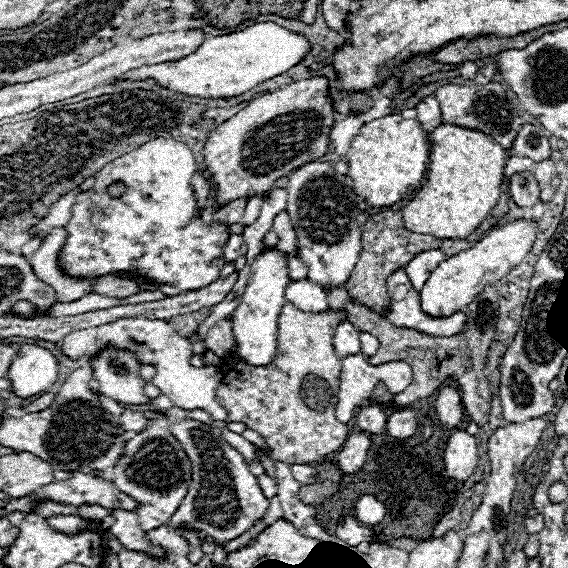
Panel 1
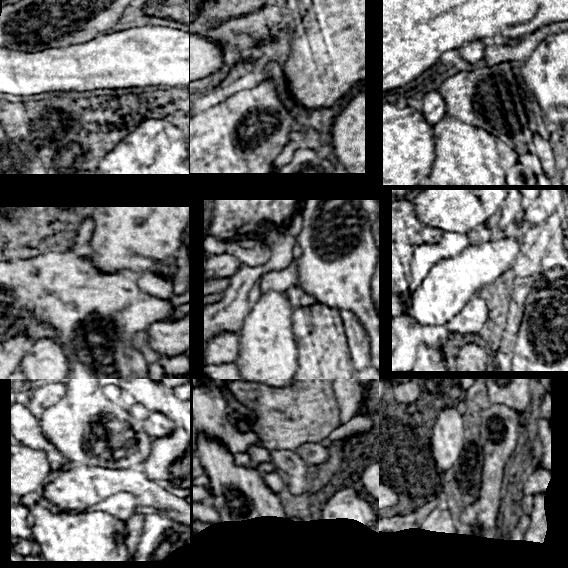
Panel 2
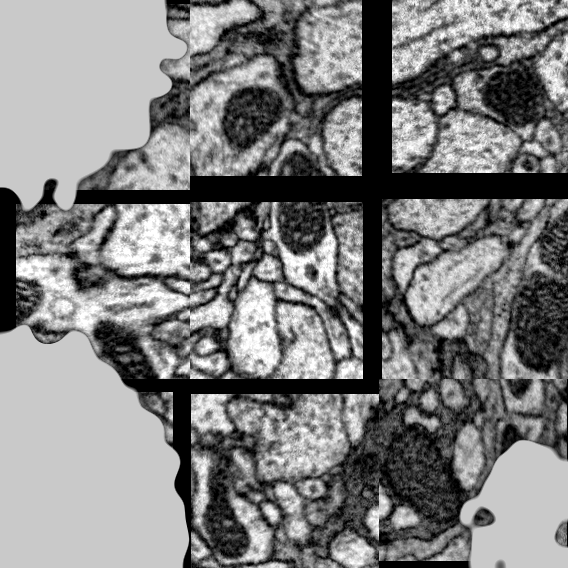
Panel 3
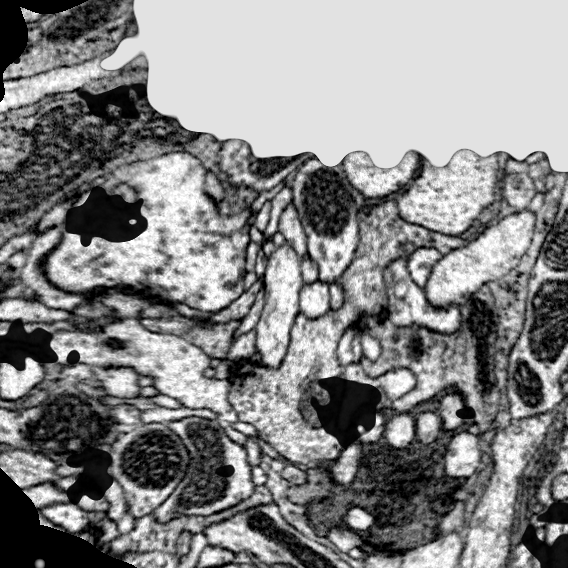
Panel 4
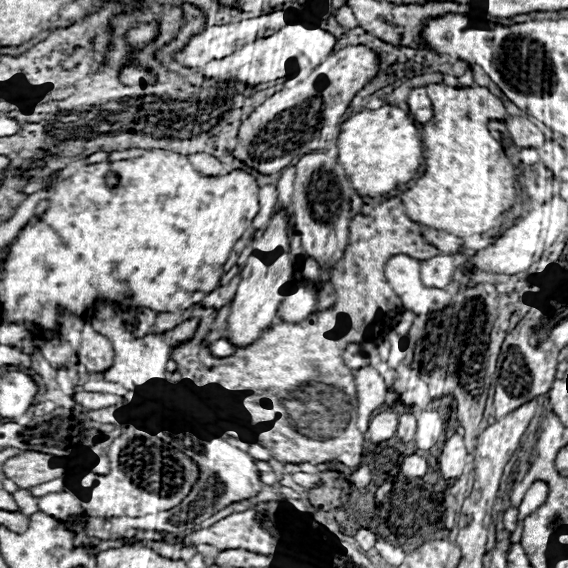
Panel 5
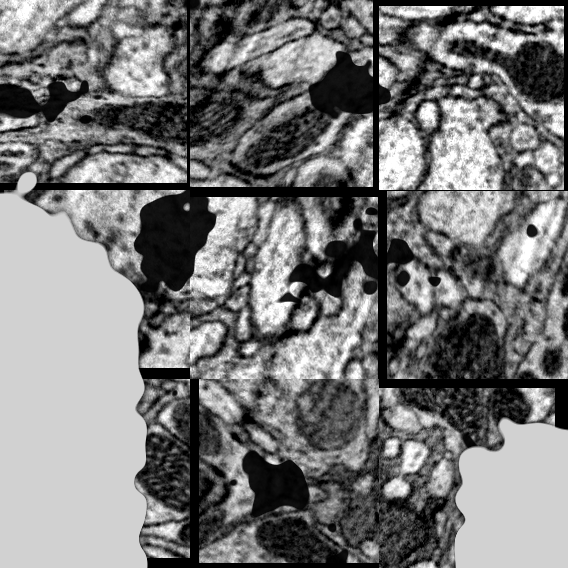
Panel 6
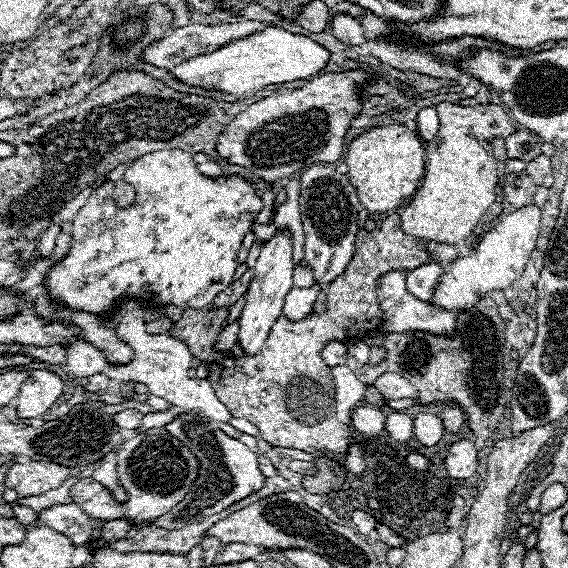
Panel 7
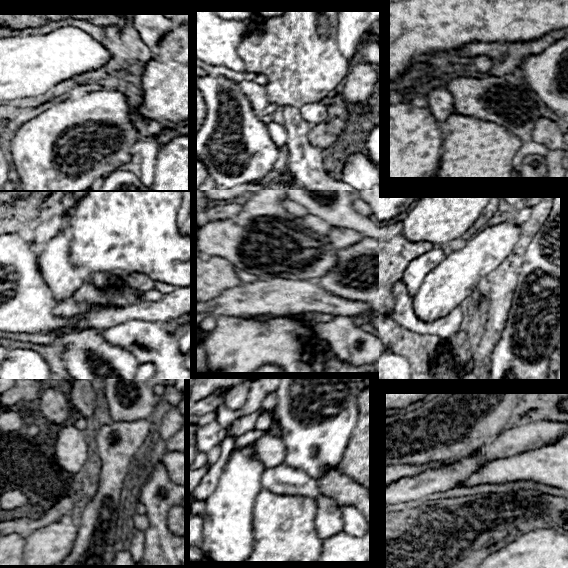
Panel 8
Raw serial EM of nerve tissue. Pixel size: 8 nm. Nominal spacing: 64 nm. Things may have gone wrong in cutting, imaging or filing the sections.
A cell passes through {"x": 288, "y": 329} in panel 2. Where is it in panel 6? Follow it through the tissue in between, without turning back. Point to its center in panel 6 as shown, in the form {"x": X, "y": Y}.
{"x": 276, "y": 281}

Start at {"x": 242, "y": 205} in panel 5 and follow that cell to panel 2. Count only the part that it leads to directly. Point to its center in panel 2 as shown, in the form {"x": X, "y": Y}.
{"x": 140, "y": 220}

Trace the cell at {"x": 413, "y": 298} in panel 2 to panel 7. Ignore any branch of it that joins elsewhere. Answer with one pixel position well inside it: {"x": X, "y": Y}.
{"x": 504, "y": 253}

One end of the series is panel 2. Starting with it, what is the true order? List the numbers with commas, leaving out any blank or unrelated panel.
2, 3, 8, 1, 4, 7, 5, 6

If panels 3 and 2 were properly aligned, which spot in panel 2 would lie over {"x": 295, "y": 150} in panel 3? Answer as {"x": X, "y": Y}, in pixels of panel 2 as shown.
{"x": 305, "y": 156}

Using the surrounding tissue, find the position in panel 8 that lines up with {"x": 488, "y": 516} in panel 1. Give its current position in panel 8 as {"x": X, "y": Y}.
{"x": 98, "y": 506}

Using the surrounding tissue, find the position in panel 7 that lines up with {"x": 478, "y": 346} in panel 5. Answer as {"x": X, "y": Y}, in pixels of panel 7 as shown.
{"x": 486, "y": 368}

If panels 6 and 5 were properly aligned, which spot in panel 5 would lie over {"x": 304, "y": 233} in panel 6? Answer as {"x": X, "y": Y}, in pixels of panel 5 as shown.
{"x": 299, "y": 222}

